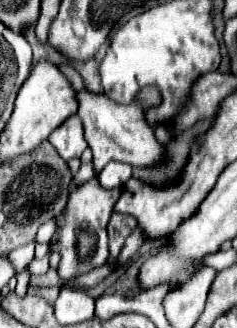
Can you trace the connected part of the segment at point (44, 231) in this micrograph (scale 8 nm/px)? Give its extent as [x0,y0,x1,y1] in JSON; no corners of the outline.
[37,219,55,243]

